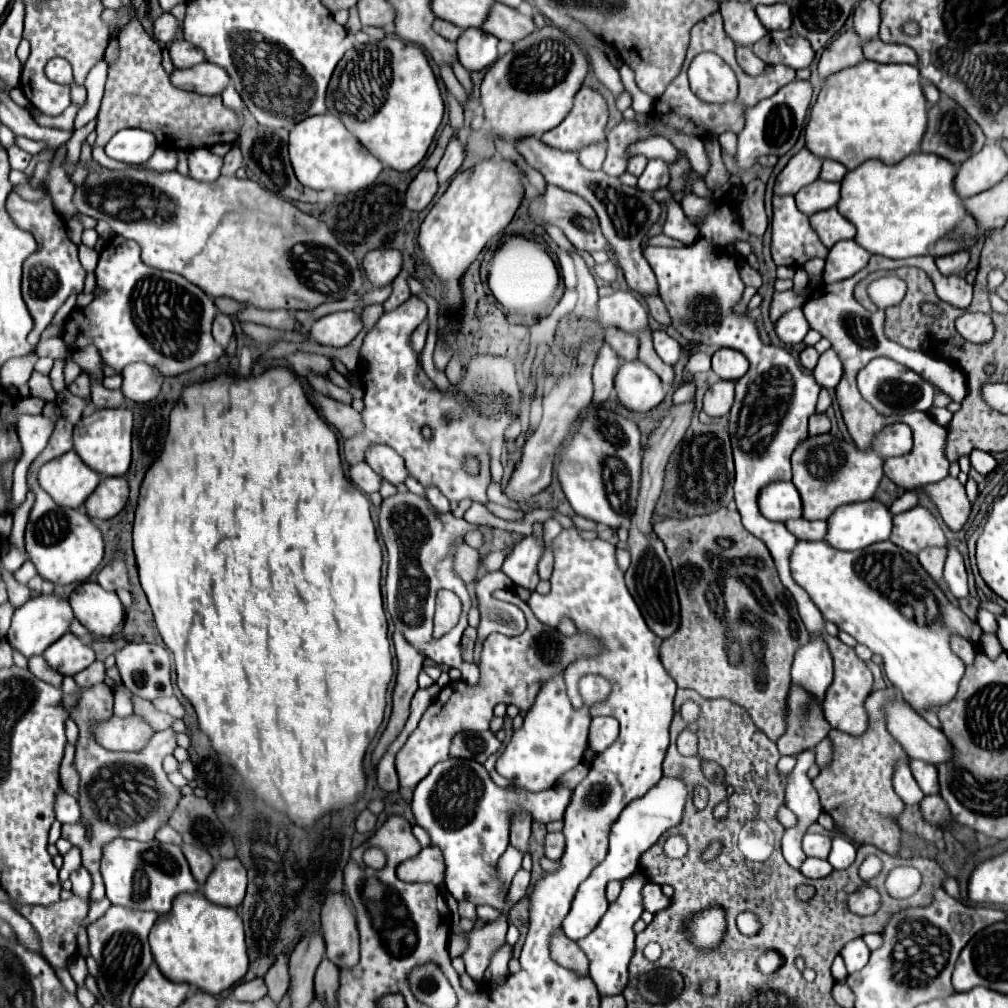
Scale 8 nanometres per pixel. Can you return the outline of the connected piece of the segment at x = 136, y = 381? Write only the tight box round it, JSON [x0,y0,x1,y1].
[122,364,164,402]

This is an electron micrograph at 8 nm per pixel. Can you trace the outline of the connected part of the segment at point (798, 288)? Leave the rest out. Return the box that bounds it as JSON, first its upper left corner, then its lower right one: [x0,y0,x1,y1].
[793,268,809,293]

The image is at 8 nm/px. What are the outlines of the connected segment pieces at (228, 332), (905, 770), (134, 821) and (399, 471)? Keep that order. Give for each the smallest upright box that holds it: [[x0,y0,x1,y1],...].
[[212,314,234,350],[894,760,924,804],[61,726,182,900],[364,444,408,484]]

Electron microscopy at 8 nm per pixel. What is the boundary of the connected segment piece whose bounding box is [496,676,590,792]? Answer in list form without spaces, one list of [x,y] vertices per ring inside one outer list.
[[[564,678],[548,680],[542,684],[542,690],[528,710],[522,728],[514,730],[506,750],[496,762],[496,772],[512,780],[514,786],[526,788],[530,792],[550,788],[564,772],[582,762],[582,752],[588,748],[588,726],[590,714],[588,708],[574,710],[568,696]]]

